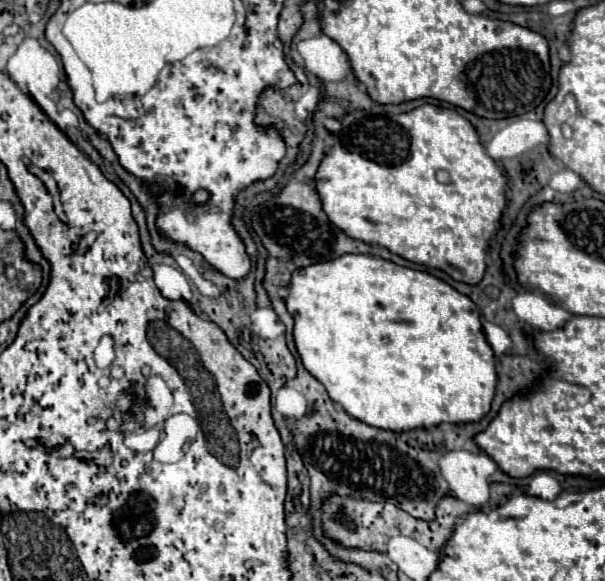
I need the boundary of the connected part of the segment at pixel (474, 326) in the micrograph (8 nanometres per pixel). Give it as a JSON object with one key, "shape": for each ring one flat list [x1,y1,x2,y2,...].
{"shape":[[344,254,340,258,328,260,328,262,318,262,306,268,300,268,292,274,290,280,290,294,284,300,288,312,294,318,294,344,296,350,300,354,300,360,304,364,304,368,318,380,324,384,328,396,340,404,350,416,354,416,356,420,362,420,364,424,376,426,376,428,390,428,390,430,410,430,410,428,428,428,428,426,436,426,440,422,450,422,450,424,458,424,458,422,478,422,488,410,490,410,490,402,494,398,494,390,496,390,496,368,494,368,494,352,488,346,484,332,482,332,482,322,480,322,480,312,476,310,476,304,460,294,458,290,454,290,450,284,442,282,440,278,422,272,422,270,412,270,406,266,398,266,390,260,382,260,382,258,374,258,368,254]]}

